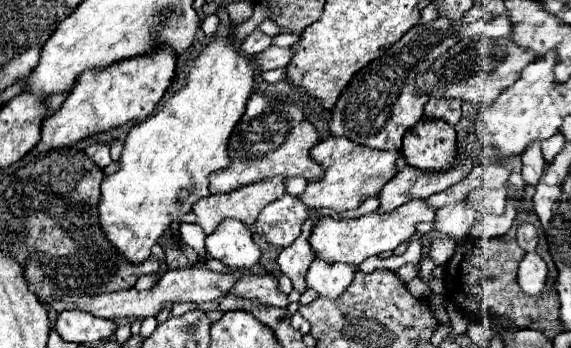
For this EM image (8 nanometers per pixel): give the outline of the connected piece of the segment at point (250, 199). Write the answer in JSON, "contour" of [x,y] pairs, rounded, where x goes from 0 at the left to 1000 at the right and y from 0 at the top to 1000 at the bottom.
{"contour":[[[483,506],[483,511],[455,517],[455,529],[434,529],[434,540],[420,540],[413,552],[399,552],[399,557],[385,557],[385,563],[378,563],[378,557],[361,563],[340,586],[336,609],[343,615],[343,644],[350,644],[361,672],[371,672],[378,661],[378,649],[396,626],[413,626],[413,632],[424,632],[431,649],[441,649],[448,638],[448,626],[455,621],[455,609],[462,603],[462,592],[494,569],[497,557],[501,557],[501,511]]]}

